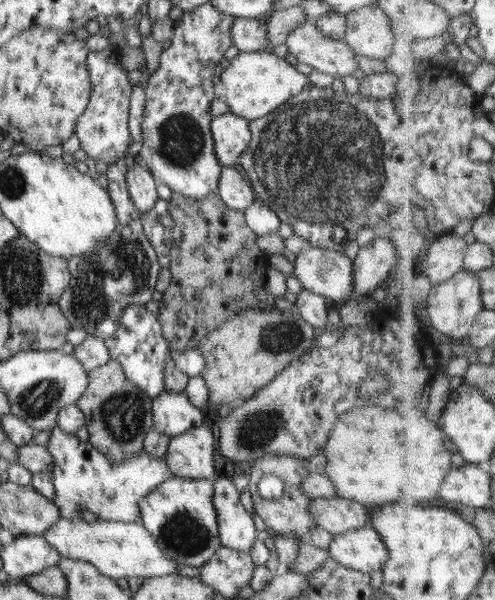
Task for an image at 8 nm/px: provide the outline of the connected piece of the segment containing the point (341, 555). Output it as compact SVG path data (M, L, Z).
M366 524L364 527L333 536L328 549L329 557L349 569L371 573L377 577L390 554L374 529Z

